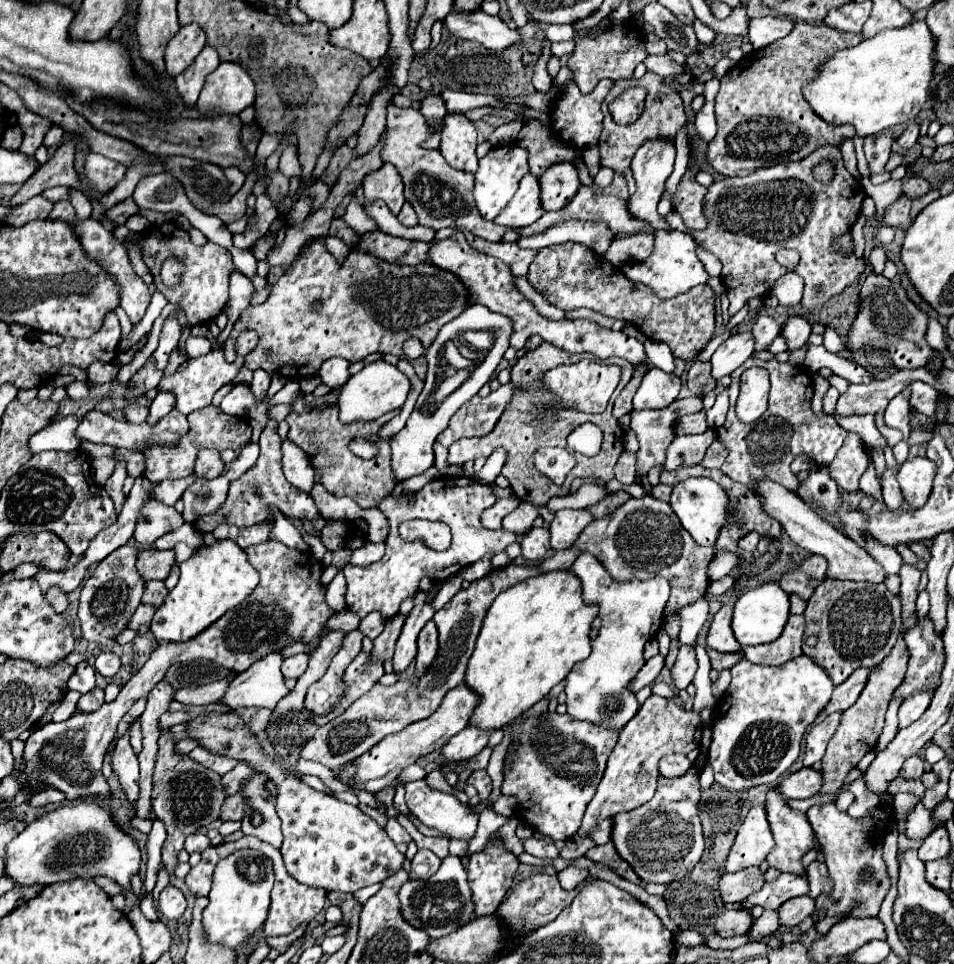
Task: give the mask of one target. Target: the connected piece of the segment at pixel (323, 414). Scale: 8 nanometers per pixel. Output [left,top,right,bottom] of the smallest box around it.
[286,399,400,509]

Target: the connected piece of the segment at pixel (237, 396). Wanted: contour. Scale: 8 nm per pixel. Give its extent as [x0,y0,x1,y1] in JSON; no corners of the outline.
[220,383,260,417]

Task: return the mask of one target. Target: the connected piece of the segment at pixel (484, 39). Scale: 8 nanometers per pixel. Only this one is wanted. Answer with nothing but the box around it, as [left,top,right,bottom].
[444,9,520,51]

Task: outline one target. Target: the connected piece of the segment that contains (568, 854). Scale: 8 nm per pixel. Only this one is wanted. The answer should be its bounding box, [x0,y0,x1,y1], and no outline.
[560,835,592,859]

